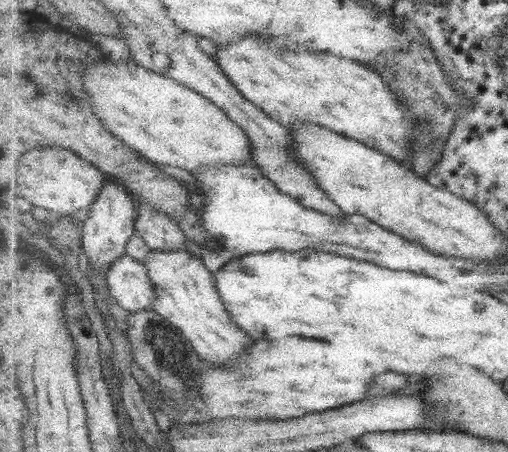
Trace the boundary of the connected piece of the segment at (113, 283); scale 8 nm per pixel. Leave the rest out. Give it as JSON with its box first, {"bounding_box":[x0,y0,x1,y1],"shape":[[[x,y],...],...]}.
{"bounding_box":[106,256,155,313],"shape":[[[124,256],[111,265],[106,273],[110,297],[115,298],[131,313],[153,310],[155,284],[149,278],[147,266],[130,256]]]}

